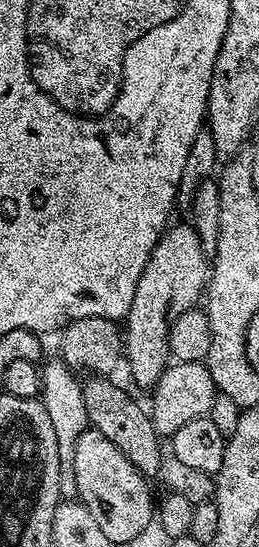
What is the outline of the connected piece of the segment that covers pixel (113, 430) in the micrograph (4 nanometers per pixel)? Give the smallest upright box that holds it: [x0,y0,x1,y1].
[83,375,164,478]

